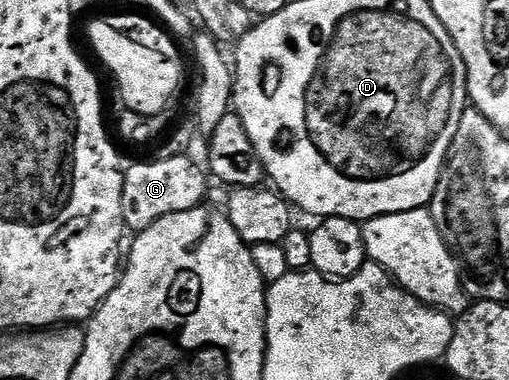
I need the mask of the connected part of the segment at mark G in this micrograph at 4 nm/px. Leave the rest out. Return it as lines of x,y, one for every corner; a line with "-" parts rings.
156,157
155,162
135,162
123,171
123,191
121,192
121,212
123,224
128,231
138,232
149,228
157,220
173,212
185,212
200,205
207,194
207,178
204,167
191,159

